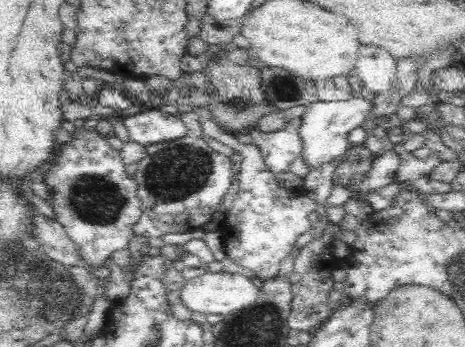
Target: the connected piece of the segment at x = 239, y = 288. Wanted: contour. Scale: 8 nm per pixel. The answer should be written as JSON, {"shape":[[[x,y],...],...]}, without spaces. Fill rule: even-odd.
{"shape":[[[207,271],[205,274],[194,277],[190,280],[184,280],[179,286],[179,302],[181,306],[191,312],[191,314],[235,314],[239,309],[250,305],[259,294],[259,290],[254,286],[251,280],[240,274],[229,274],[221,271]]]}

